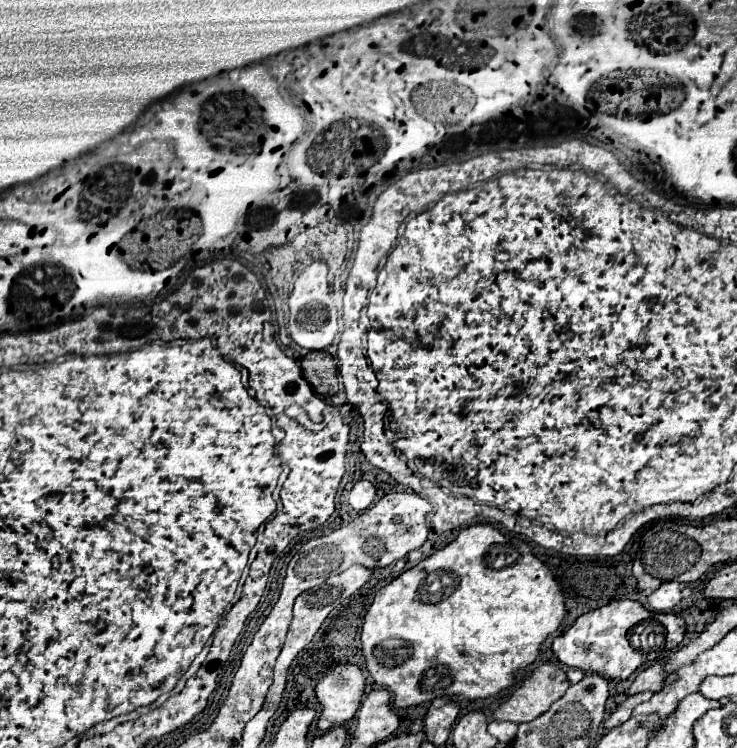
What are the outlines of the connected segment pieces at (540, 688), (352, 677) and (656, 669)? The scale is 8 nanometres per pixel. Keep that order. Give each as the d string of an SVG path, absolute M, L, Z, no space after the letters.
M554 664L538 666L536 672L524 678L512 696L500 704L500 708L494 712L494 720L508 720L516 724L532 722L558 698L562 698L568 686L570 682L562 668Z
M338 666L326 674L316 686L316 696L322 706L318 728L330 730L352 720L364 698L364 688L366 678L358 666Z
M654 662L652 666L638 672L636 680L630 686L630 694L638 694L638 692L644 692L644 690L660 692L662 686L664 686L664 680L668 678L668 674L670 672L666 672L660 662Z

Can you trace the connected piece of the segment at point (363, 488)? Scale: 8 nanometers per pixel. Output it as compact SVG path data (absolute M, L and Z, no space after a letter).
M356 482L348 494L348 502L354 510L366 510L376 496L376 486L372 482Z

